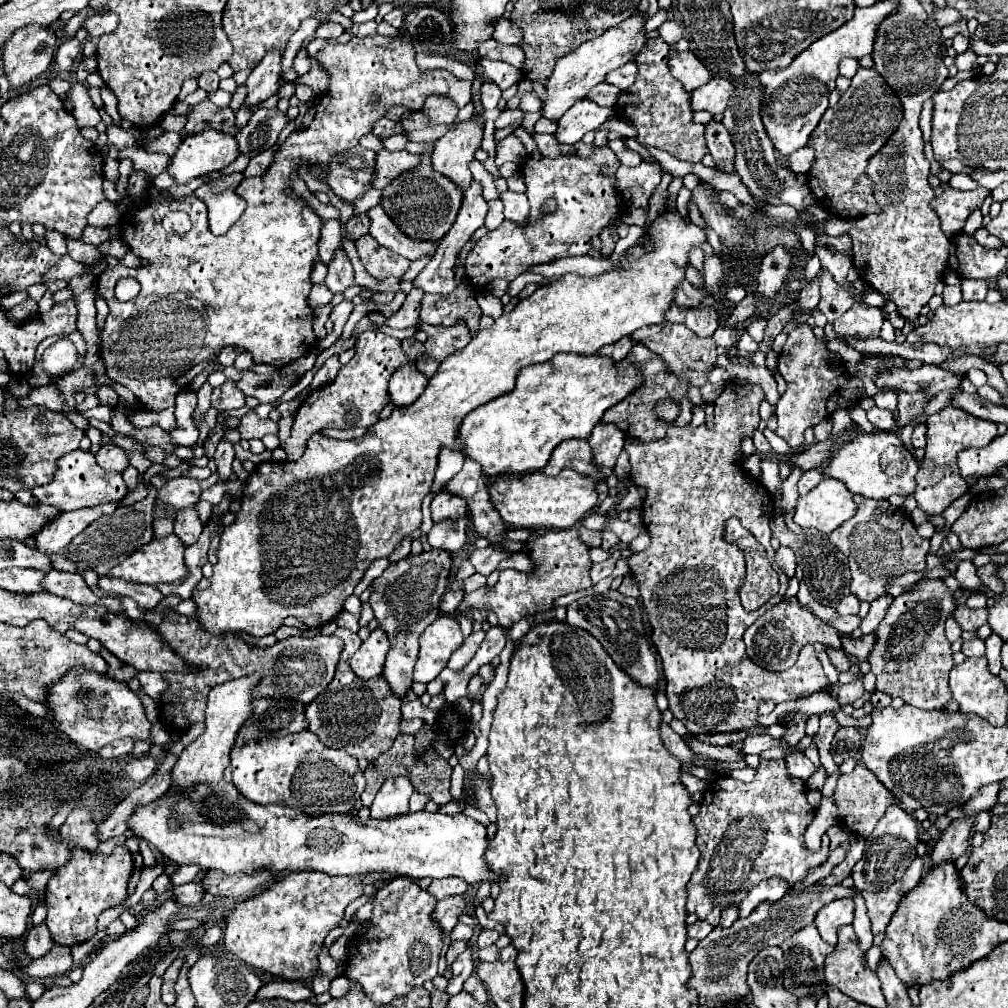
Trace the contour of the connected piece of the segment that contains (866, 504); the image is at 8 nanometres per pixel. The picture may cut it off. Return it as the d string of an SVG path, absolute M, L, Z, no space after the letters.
M854 496L854 502L858 512L838 526L828 540L848 556L852 570L850 592L860 600L874 602L876 598L888 594L886 590L894 578L906 572L924 572L930 542L918 536L904 508L890 506L888 500L866 500L860 496Z

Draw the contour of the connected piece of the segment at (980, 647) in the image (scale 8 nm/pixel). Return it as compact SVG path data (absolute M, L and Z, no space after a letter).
M972 638L962 644L962 654L964 656L984 656L984 640Z

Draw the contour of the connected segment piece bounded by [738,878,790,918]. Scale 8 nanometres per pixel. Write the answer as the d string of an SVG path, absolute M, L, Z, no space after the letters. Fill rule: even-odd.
M770 878L760 882L756 888L752 888L746 898L738 904L738 914L740 918L746 918L746 914L754 912L758 904L762 902L778 902L786 892L788 892L788 882L780 880L780 878Z

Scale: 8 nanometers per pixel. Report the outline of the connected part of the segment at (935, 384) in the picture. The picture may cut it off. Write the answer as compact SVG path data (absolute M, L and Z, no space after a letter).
M924 364L922 368L914 370L894 368L892 372L888 372L883 369L878 374L878 378L874 380L874 384L880 388L904 390L904 392L926 390L926 394L930 394L930 398L934 398L938 392L960 388L962 380L964 380L962 374L952 374L948 370L942 370L940 366Z

